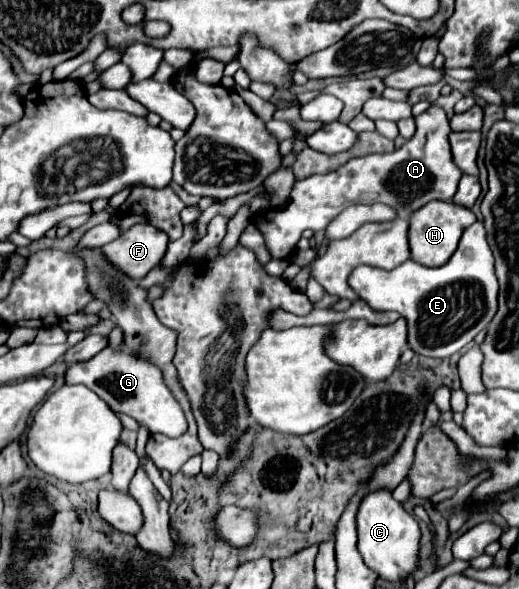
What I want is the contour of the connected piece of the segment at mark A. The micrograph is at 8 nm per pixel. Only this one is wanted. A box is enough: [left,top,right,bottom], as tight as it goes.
[253,105,463,259]

